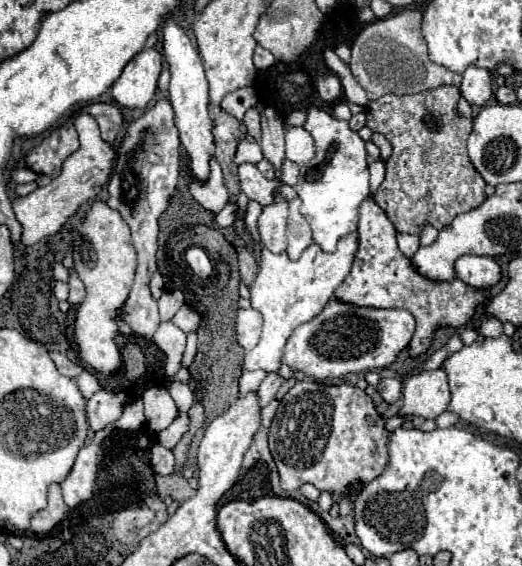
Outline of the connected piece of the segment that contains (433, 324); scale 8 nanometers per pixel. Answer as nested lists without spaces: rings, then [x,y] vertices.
[[[368,196],[360,204],[360,220],[358,220],[358,252],[352,264],[350,274],[338,286],[334,296],[342,302],[352,302],[356,306],[370,308],[404,308],[416,318],[416,332],[408,346],[410,358],[418,358],[432,348],[434,332],[442,326],[460,328],[472,322],[478,306],[490,300],[486,290],[472,288],[470,284],[454,278],[452,282],[436,282],[422,276],[410,258],[406,258],[396,244],[396,228],[386,216],[386,212],[376,204],[372,196]]]

